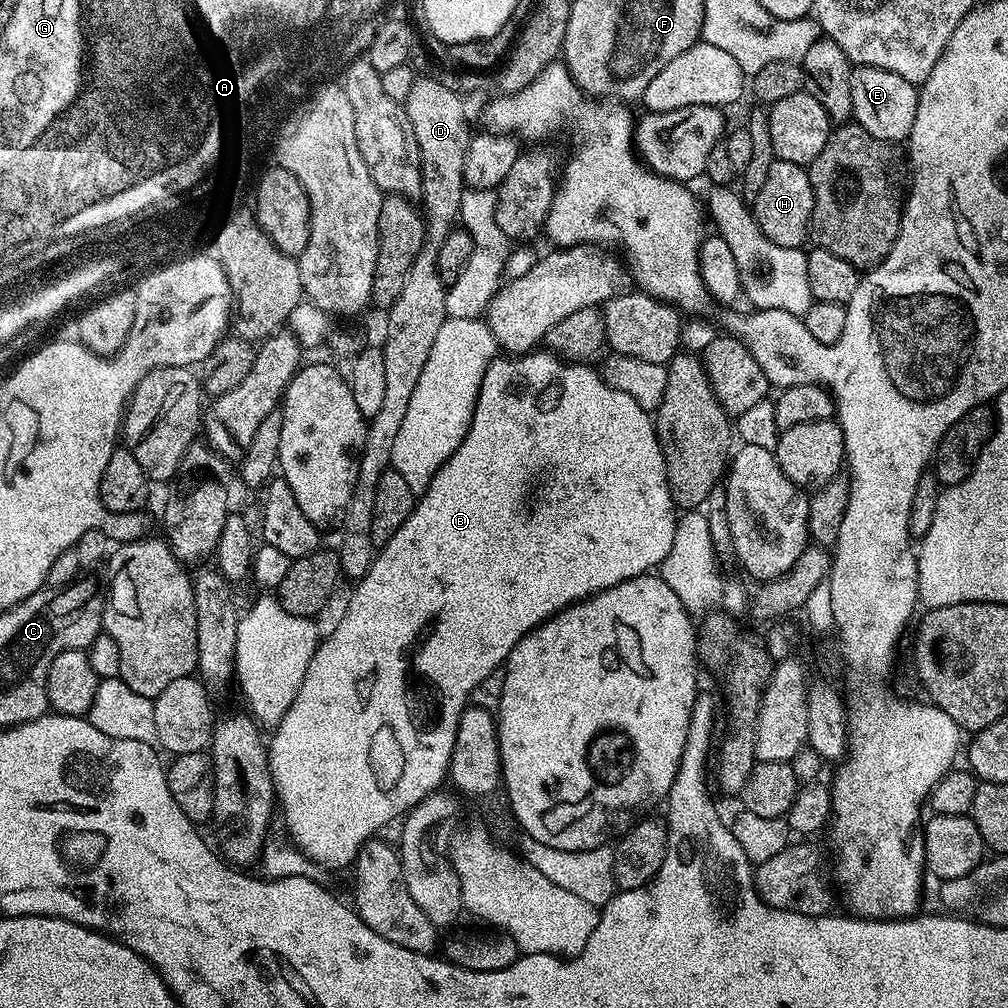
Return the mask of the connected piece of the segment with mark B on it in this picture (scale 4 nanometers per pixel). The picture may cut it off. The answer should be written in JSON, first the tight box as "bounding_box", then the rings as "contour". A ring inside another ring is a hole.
{"bounding_box":[268,350,678,868],"contour":[[[547,350],[508,354],[503,358],[495,359],[486,370],[485,377],[482,378],[480,392],[477,395],[477,402],[473,408],[472,424],[469,426],[468,433],[465,434],[464,441],[458,446],[456,452],[438,468],[429,482],[428,488],[415,501],[410,518],[406,518],[406,522],[402,522],[398,534],[394,534],[394,538],[390,538],[390,542],[383,544],[379,551],[375,553],[372,564],[368,567],[368,573],[353,587],[356,589],[353,590],[352,597],[349,598],[348,605],[344,608],[344,617],[337,622],[336,629],[329,636],[327,633],[321,639],[319,646],[316,648],[314,658],[310,658],[310,666],[306,666],[306,678],[302,678],[302,686],[298,690],[290,710],[286,710],[286,714],[280,719],[279,724],[275,725],[273,732],[276,733],[273,734],[272,740],[270,736],[268,765],[272,771],[272,784],[276,787],[279,811],[280,808],[284,811],[284,824],[288,827],[289,836],[287,836],[287,839],[295,847],[299,848],[302,855],[308,857],[313,865],[320,867],[321,864],[324,868],[344,868],[348,864],[349,867],[355,861],[357,854],[362,850],[364,843],[373,839],[379,833],[376,831],[383,824],[390,823],[395,816],[397,818],[403,817],[418,801],[425,800],[426,797],[432,795],[433,792],[443,785],[440,783],[443,780],[445,782],[446,777],[449,775],[449,764],[452,760],[455,732],[458,730],[459,718],[464,710],[469,707],[474,686],[478,686],[478,682],[482,682],[482,678],[486,678],[486,674],[503,669],[510,650],[514,650],[514,646],[523,636],[530,634],[538,625],[545,624],[557,612],[561,612],[561,610],[568,608],[572,604],[578,604],[580,601],[588,599],[589,596],[597,596],[602,590],[618,586],[635,576],[643,576],[649,570],[659,569],[660,564],[666,558],[666,554],[670,554],[670,546],[674,543],[678,509],[676,503],[672,501],[672,495],[668,489],[664,452],[660,449],[660,440],[656,436],[656,425],[653,417],[645,408],[638,406],[638,402],[634,398],[630,398],[630,394],[611,388],[600,377],[599,371],[587,363],[569,362]]]}

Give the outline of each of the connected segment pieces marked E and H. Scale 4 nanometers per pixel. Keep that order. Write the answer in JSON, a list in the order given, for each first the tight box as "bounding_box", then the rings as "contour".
[{"bounding_box":[850,64,920,142],"contour":[[[861,64],[853,67],[850,86],[854,98],[852,115],[855,123],[861,124],[870,134],[874,134],[874,138],[893,142],[907,141],[910,130],[914,126],[914,114],[918,114],[920,93],[917,85],[906,82],[906,78],[890,70]]]},{"bounding_box":[750,159,814,248],"contour":[[[775,159],[766,182],[762,182],[762,190],[758,190],[750,207],[762,234],[766,234],[770,242],[787,248],[801,247],[805,243],[803,240],[809,239],[814,210],[814,190],[810,186],[807,167]]]}]

